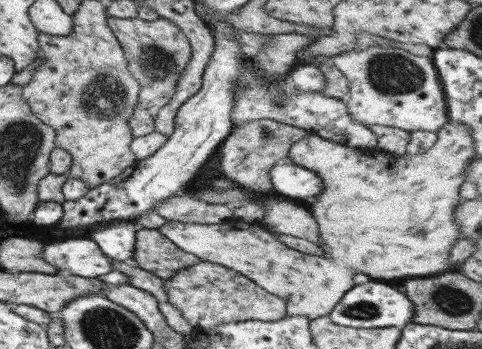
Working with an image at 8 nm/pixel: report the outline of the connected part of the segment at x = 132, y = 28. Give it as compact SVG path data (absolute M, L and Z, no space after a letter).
M107 16L106 23L123 51L129 72L141 85L137 105L154 114L162 105L168 103L175 91L178 75L189 63L191 49L188 39L184 37L184 33L178 33L174 25L170 25L170 21L162 21L160 18L143 21L138 17L122 19Z

